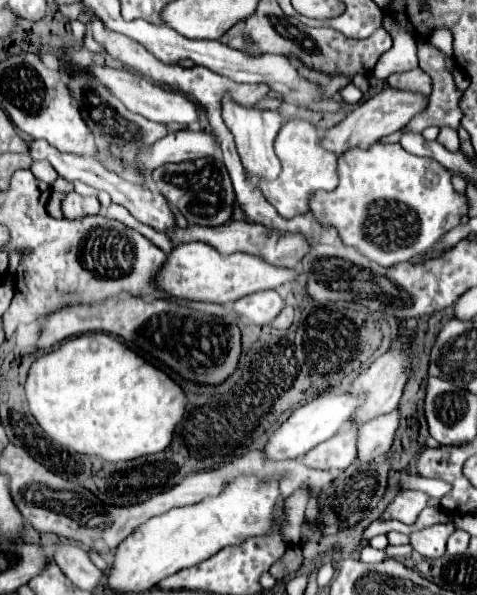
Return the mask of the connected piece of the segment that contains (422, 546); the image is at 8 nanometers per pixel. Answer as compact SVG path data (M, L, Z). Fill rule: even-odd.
M438 523L430 525L426 529L414 531L410 535L410 545L414 551L418 551L422 557L442 557L446 553L446 539L454 533L454 523Z

